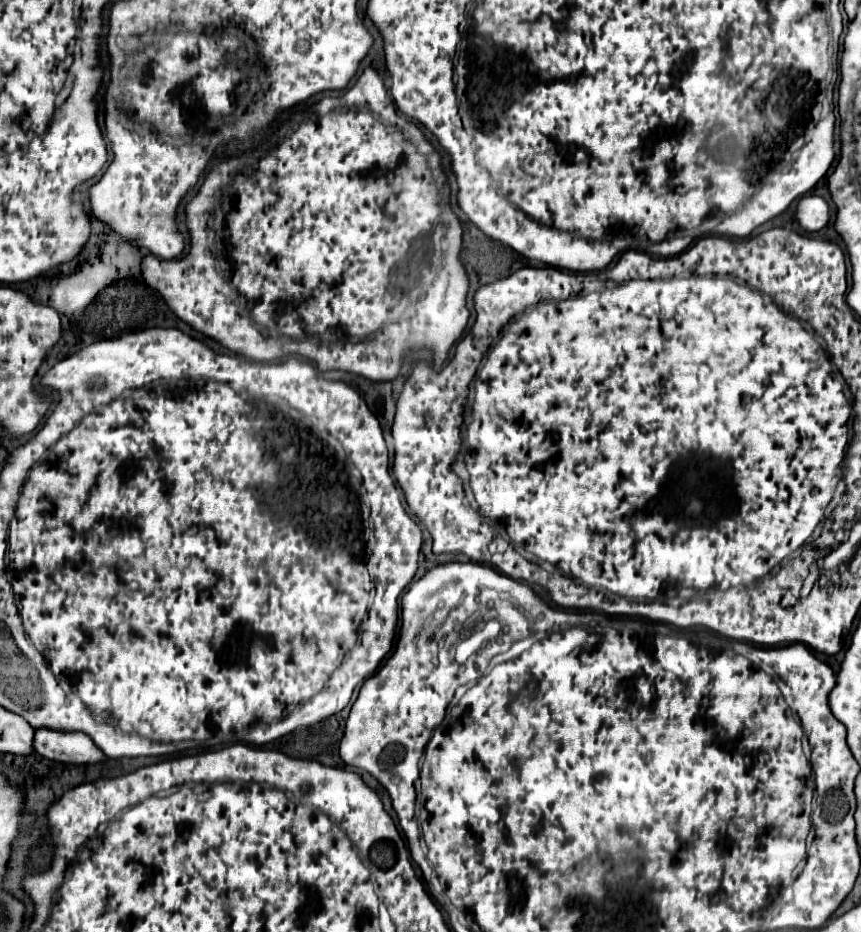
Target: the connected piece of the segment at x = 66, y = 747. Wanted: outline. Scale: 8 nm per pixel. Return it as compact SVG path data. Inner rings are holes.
M38 727L34 731L34 751L46 759L60 763L98 763L106 759L94 741L82 731L60 731L50 727Z

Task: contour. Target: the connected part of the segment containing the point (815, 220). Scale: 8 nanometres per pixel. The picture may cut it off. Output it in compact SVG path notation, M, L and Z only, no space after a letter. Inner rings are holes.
M806 195L798 203L798 221L806 231L820 231L830 221L830 207L818 195Z

